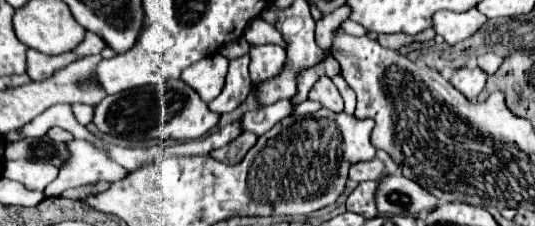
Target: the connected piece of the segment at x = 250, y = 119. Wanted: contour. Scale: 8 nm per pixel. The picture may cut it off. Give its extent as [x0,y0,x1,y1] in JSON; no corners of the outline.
[240,99,292,135]

